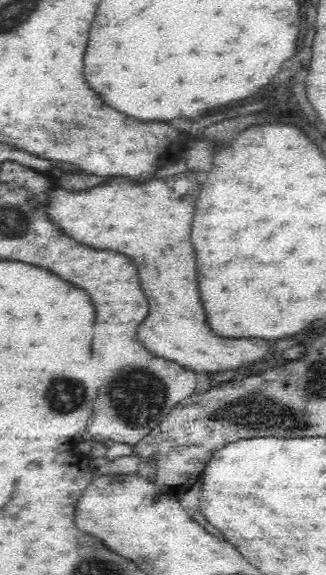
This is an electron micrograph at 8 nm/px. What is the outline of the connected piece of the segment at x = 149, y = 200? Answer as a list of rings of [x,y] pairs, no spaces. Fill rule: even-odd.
[[[175,174],[163,180],[154,180],[143,185],[133,185],[129,179],[115,179],[105,187],[87,191],[87,193],[73,193],[57,189],[49,193],[49,217],[55,221],[63,233],[69,235],[81,243],[89,245],[91,249],[105,249],[123,253],[137,265],[141,289],[145,293],[145,299],[149,303],[149,317],[139,325],[137,329],[137,341],[155,357],[163,357],[167,361],[173,361],[181,365],[183,369],[193,373],[205,371],[215,373],[223,371],[225,375],[235,374],[235,369],[247,367],[251,363],[263,361],[263,357],[269,353],[269,345],[265,339],[221,339],[217,337],[205,319],[205,309],[199,295],[197,285],[197,267],[195,267],[195,253],[189,243],[191,235],[191,221],[193,221],[193,209],[197,201],[200,177],[190,174]],[[175,187],[181,187],[179,191],[185,191],[183,195],[175,193]]]

